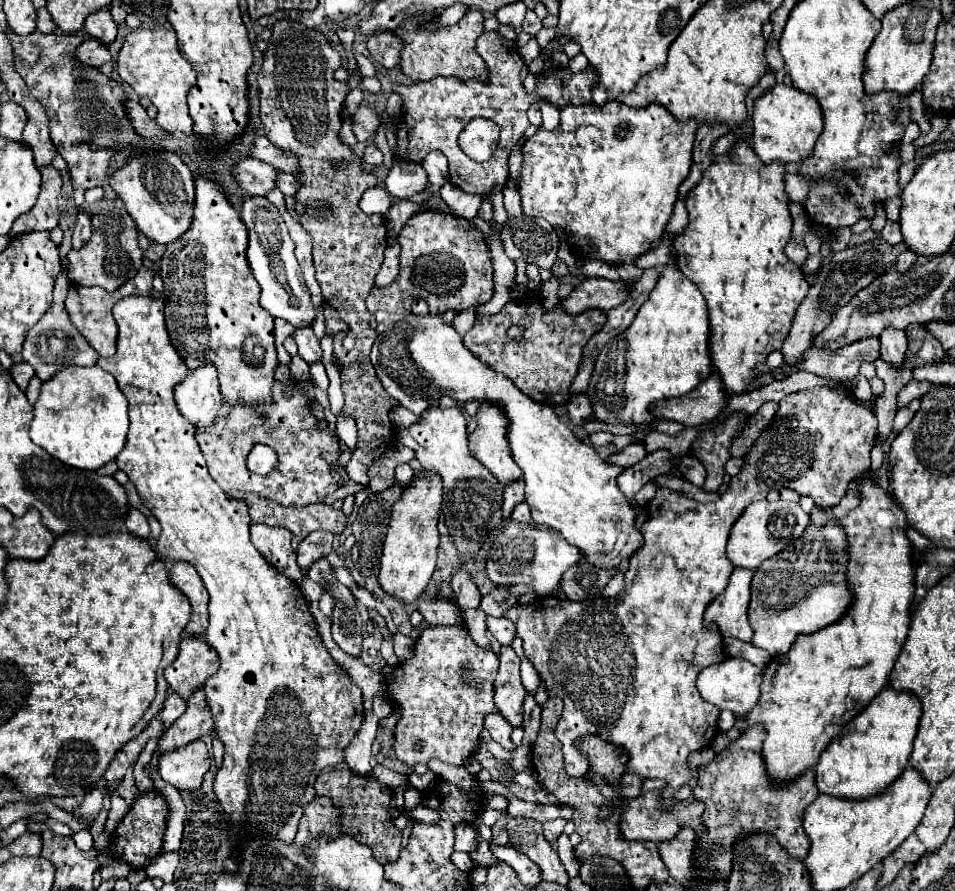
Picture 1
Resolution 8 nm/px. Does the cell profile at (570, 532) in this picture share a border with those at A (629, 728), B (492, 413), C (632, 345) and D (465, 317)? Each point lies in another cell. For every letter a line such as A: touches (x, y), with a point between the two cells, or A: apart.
A: touches (641, 543)
B: touches (506, 436)
C: touches (613, 464)
D: touches (456, 330)

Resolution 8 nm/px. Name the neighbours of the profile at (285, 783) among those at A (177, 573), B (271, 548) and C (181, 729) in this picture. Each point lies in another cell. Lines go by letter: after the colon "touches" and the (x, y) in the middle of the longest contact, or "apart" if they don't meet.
A: touches (202, 583)
B: touches (270, 562)
C: touches (208, 707)

